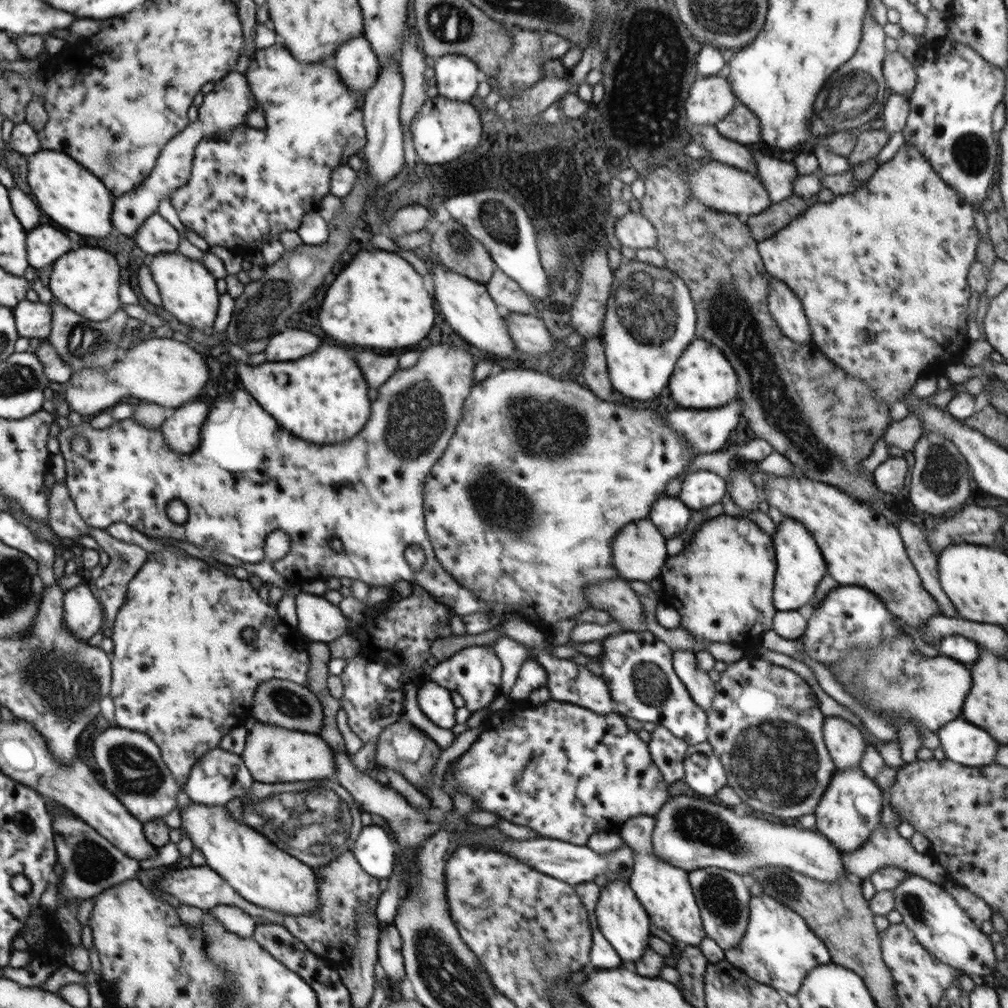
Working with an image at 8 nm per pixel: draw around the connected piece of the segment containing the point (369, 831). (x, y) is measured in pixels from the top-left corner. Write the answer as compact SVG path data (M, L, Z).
M380 821L363 826L352 852L360 867L374 878L389 879L395 869L397 845Z

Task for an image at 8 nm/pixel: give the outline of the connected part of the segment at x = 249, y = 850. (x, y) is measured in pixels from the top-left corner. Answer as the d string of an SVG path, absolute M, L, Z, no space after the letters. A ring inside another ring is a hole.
M190 802L188 807L180 811L182 828L188 834L194 847L198 847L206 857L206 865L212 868L220 877L247 901L252 904L273 910L280 914L311 914L319 908L319 884L312 868L302 863L294 855L280 850L273 842L270 842L264 834L260 834L253 827L248 827L240 821L240 817L234 817L226 806L205 806Z

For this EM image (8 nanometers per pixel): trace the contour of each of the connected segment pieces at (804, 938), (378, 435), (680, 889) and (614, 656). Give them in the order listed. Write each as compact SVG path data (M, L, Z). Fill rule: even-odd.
M760 895L749 902L747 929L739 946L724 950L725 958L750 978L771 986L783 995L796 994L804 977L817 966L833 962L825 942L797 912L773 897Z
M436 344L436 346L430 346L430 348L422 350L414 366L406 368L406 370L402 370L401 368L400 370L396 370L394 376L392 376L388 382L384 382L384 384L376 390L378 396L372 400L372 414L370 414L370 420L368 420L368 424L364 426L364 430L362 430L360 434L356 434L352 440L338 444L318 445L294 436L289 430L282 428L278 422L260 406L260 403L243 388L238 388L238 390L234 390L231 394L218 396L215 398L216 400L214 402L209 403L208 416L206 417L205 424L202 425L200 442L194 453L182 454L173 450L172 447L168 445L168 441L166 441L164 435L162 435L160 427L157 426L157 428L147 429L133 418L115 421L112 423L112 426L102 429L92 428L89 425L88 418L84 418L83 423L75 426L70 423L70 426L66 429L62 429L57 436L60 443L60 453L65 458L65 471L67 475L63 483L69 490L71 499L74 501L76 510L80 513L82 520L90 524L90 527L106 531L112 523L127 522L128 526L132 527L138 534L143 534L146 538L174 538L174 540L182 540L182 542L194 544L194 546L200 549L226 552L226 554L230 554L230 556L234 556L234 558L238 558L238 560L242 560L244 563L252 564L265 559L264 545L268 535L276 530L282 530L290 539L290 550L286 553L285 557L273 561L273 567L276 569L276 572L285 576L292 584L303 585L312 580L326 580L330 576L336 576L338 578L346 576L346 578L362 580L362 582L366 584L374 584L374 587L382 586L382 584L394 584L398 582L398 580L407 580L411 584L412 582L416 582L416 584L420 585L427 593L430 593L436 602L447 606L452 613L460 617L475 612L494 614L497 617L506 616L506 618L509 619L522 617L520 613L509 610L509 606L504 606L501 602L493 602L493 604L482 602L473 592L460 586L460 583L456 582L456 579L444 570L444 567L436 558L428 534L426 533L423 507L425 480L431 468L434 466L434 463L444 454L452 435L455 433L460 417L462 416L464 401L466 401L466 397L470 395L474 387L473 370L477 361L476 358L472 360L472 356L470 356L466 350L454 348L454 346ZM77 436L83 436L88 443L88 450L81 455L75 453L71 447L73 438ZM173 499L182 500L186 508L189 509L189 518L181 524L173 523L168 515L166 515L166 505ZM332 538L338 538L338 540L342 542L343 549L341 552L331 549L329 541ZM410 544L417 544L425 552L426 562L418 572L414 572L406 562L406 559L404 559L404 550L406 550Z
M638 815L621 824L618 835L635 854L633 872L628 884L646 909L652 925L668 932L679 945L698 947L705 937L705 930L696 897L689 883L689 874L658 859L653 853L651 840L655 824L655 817L648 815Z
M644 629L609 635L604 638L604 651L599 657L603 670L600 677L608 685L618 714L664 726L688 746L707 741L707 714L678 678L673 669L673 650L662 639Z

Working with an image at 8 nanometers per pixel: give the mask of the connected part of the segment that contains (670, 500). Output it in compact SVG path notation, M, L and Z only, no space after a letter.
M663 495L652 505L649 519L662 536L669 539L685 532L692 511L678 497Z

